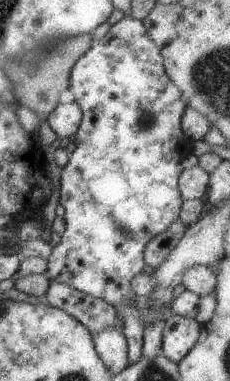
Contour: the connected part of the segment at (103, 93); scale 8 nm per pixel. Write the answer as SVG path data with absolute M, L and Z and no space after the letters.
M128 16L122 17L118 22L108 28L108 32L99 38L94 44L74 63L69 74L69 85L67 88L73 93L74 102L80 107L82 112L81 121L73 134L72 141L75 143L75 148L68 156L66 164L61 168L61 176L59 180L59 204L63 208L63 219L65 227L62 234L59 234L60 239L58 244L51 248L48 255L46 270L43 274L52 280L58 280L70 288L74 288L90 296L96 296L104 302L111 304L117 312L120 331L124 335L127 342L126 365L134 364L134 360L138 360L141 354L143 341L143 326L142 322L138 320L138 312L140 309L130 306L128 298L134 296L134 292L130 290L130 280L134 276L142 273L144 267L144 247L154 236L164 232L176 217L179 216L180 206L183 198L180 196L180 191L177 185L178 177L182 172L180 168L180 160L185 153L190 152L192 142L184 139L180 129L180 119L182 113L186 108L186 103L182 98L182 94L166 74L163 67L162 57L158 52L158 47L155 45L147 34L147 30L142 26L141 21L130 18Z

